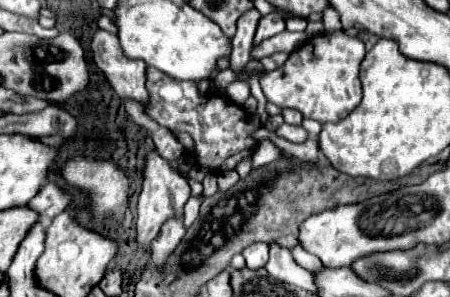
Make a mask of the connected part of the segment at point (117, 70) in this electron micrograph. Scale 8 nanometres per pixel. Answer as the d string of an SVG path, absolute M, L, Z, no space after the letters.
M98 31L92 37L92 53L96 67L106 75L110 87L120 99L134 99L142 107L150 101L146 89L146 63L128 59L122 53L116 35Z

